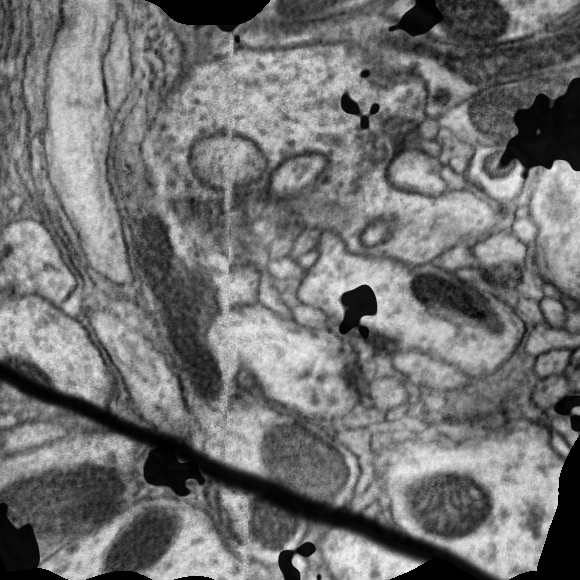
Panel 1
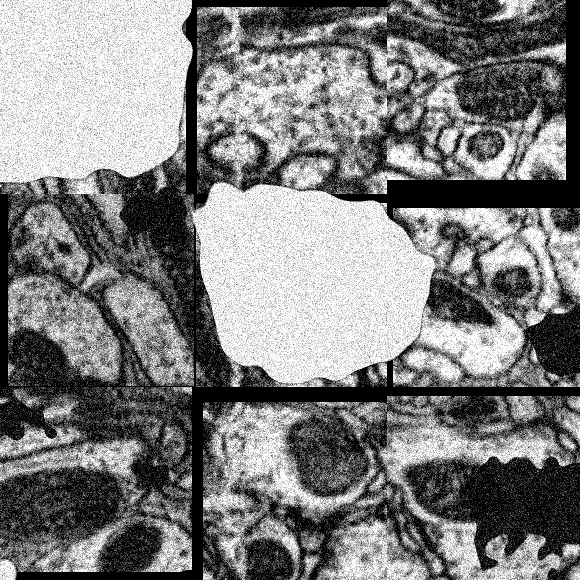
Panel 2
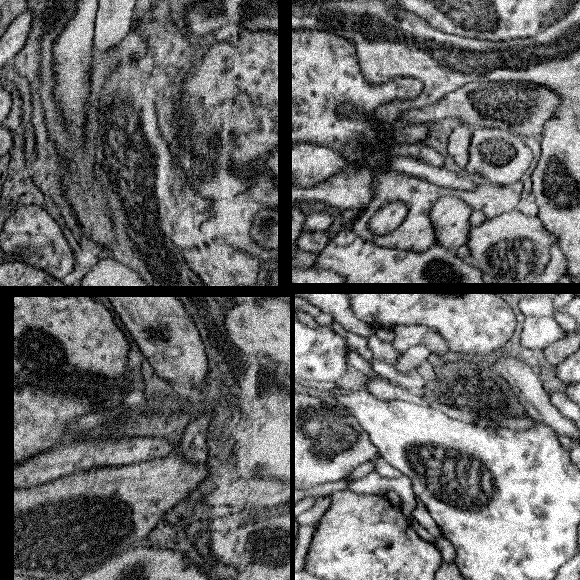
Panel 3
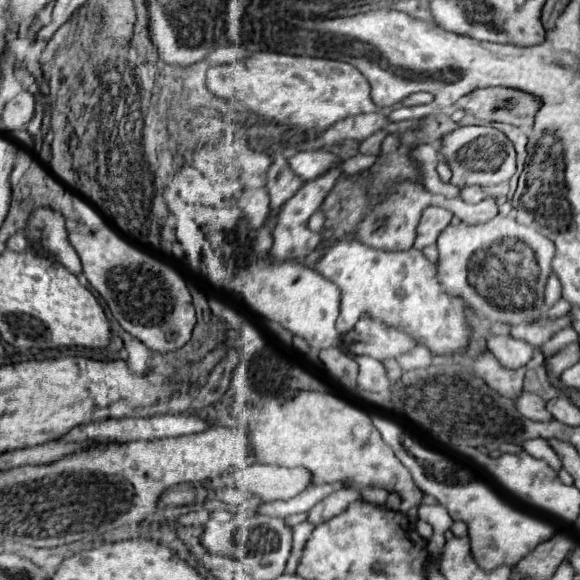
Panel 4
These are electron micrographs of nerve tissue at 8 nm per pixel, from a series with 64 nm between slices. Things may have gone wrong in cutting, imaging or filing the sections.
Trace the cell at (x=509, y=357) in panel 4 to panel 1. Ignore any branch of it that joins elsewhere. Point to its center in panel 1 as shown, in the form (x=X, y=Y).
(x=543, y=339)

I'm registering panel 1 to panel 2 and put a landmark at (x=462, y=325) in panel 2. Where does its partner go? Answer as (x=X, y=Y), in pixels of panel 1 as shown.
(x=452, y=320)

